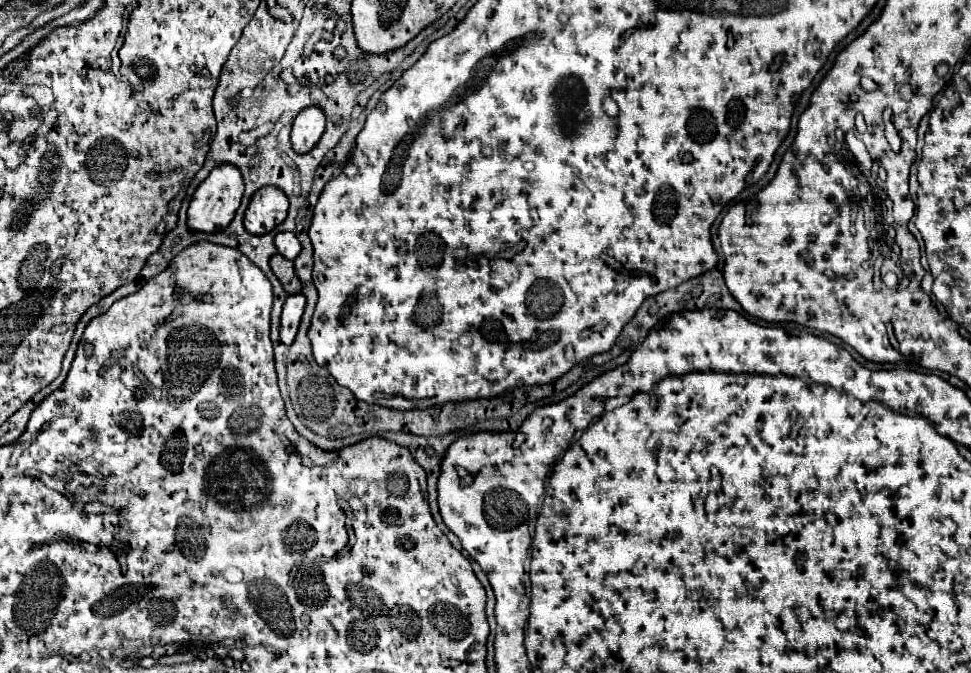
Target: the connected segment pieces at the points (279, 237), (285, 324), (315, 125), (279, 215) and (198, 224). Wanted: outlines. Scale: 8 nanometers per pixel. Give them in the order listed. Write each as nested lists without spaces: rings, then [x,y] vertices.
[[[294,232],[276,234],[276,248],[286,260],[296,260],[296,256],[300,254],[300,242]]]
[[[294,294],[288,296],[288,300],[284,302],[284,310],[282,310],[282,320],[280,320],[280,338],[284,344],[292,344],[304,314],[304,306],[306,306],[306,298],[302,294]]]
[[[306,108],[302,110],[292,124],[292,148],[296,154],[306,154],[310,152],[316,142],[320,140],[322,132],[326,126],[324,112],[320,108]]]
[[[272,186],[260,188],[250,200],[250,206],[244,216],[244,228],[254,236],[268,234],[278,224],[284,222],[286,212],[288,212],[288,198],[282,190]]]
[[[224,164],[224,166],[216,166],[210,176],[196,188],[192,200],[190,200],[190,208],[188,208],[188,230],[190,232],[220,232],[224,230],[238,206],[240,206],[240,198],[244,194],[244,182],[242,182],[242,174],[238,172],[236,166]]]

